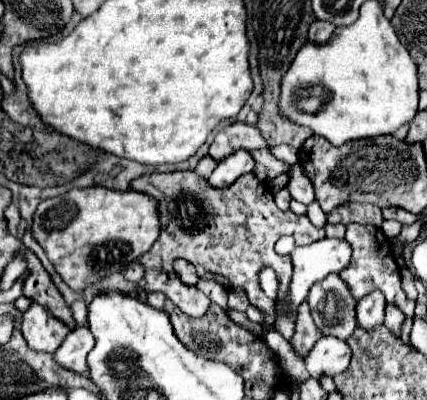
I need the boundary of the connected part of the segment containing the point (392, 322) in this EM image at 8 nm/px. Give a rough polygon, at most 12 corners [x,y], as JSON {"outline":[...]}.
{"outline":[[386,306],[384,326],[400,336],[400,326],[406,316],[398,306]]}

